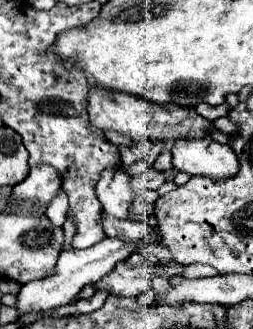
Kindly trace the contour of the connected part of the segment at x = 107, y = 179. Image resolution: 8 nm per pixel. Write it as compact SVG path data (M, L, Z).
M125 166L107 168L107 172L103 172L97 184L97 198L103 206L103 212L117 218L127 218L127 210L133 200L133 188Z

